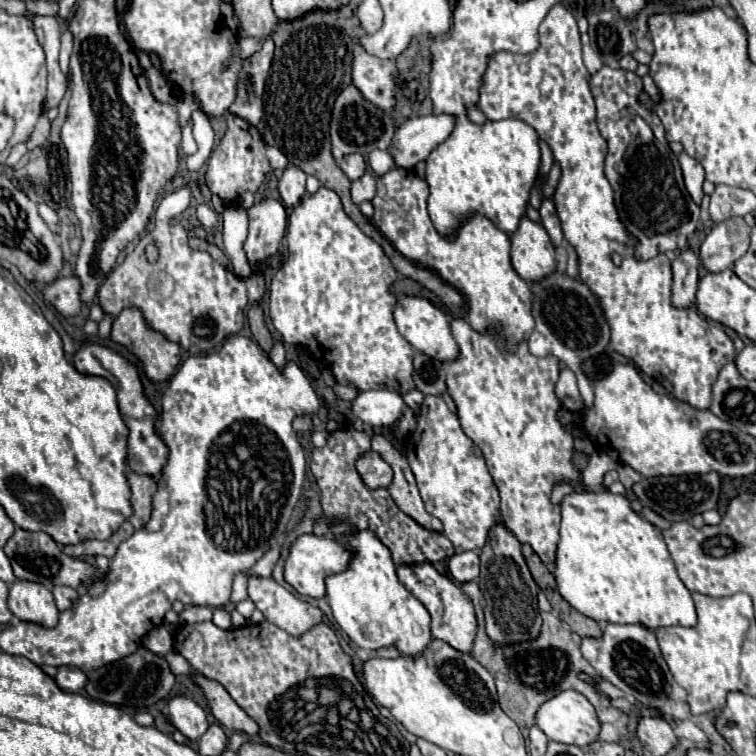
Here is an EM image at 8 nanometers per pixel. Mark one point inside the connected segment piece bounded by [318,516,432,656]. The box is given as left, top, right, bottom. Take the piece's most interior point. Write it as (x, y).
(371, 605)

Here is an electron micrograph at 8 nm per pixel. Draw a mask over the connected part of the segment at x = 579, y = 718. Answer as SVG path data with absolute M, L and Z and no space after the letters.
M574 690L560 692L560 696L554 696L552 700L544 702L536 714L536 726L550 740L562 742L562 744L574 744L578 748L592 744L594 740L598 740L598 734L600 734L600 720L596 716L594 706L580 692L574 692Z

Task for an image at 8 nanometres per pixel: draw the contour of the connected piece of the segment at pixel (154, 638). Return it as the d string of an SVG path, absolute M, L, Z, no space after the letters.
M158 626L144 636L142 646L156 656L166 656L172 650L172 636L164 626Z

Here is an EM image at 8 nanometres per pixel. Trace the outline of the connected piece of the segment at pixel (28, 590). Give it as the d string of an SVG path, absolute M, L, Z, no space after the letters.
M16 580L8 594L8 608L24 622L44 624L46 628L56 626L58 608L54 604L54 596L38 582Z

